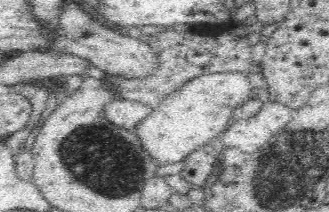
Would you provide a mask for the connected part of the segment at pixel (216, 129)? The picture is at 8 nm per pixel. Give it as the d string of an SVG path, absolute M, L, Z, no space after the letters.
M221 72L203 74L189 80L176 92L169 94L155 112L149 114L139 126L139 138L145 151L159 166L185 160L189 154L220 137L232 122L233 112L249 101L256 93L251 87L249 74L252 72Z

